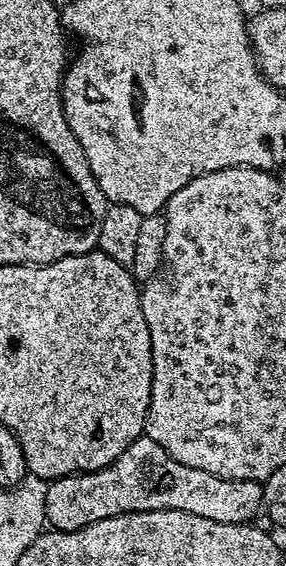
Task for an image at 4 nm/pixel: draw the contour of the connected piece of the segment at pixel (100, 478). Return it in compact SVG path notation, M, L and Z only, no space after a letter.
M141 437L131 443L116 462L101 471L51 480L44 518L54 531L83 529L94 521L131 511L185 511L219 523L252 523L255 515L261 514L263 502L264 489L260 483L214 477L202 469L182 465L171 459L162 445Z

